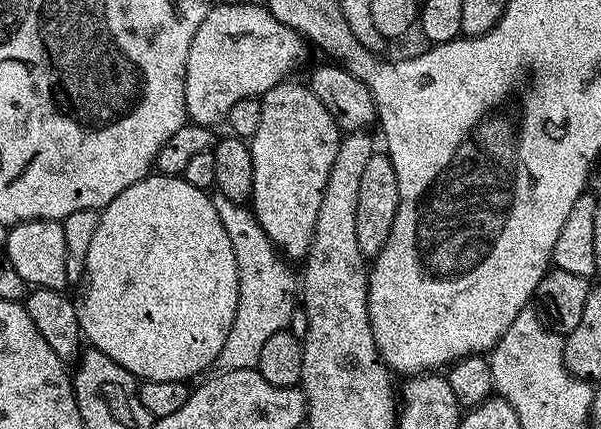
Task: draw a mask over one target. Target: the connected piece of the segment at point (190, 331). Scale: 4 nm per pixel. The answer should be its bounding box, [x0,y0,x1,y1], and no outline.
[76,175,239,382]

